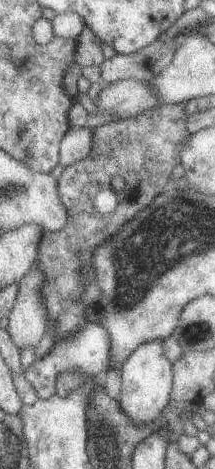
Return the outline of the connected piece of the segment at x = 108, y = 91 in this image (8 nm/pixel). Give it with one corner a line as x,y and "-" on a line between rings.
125,79
104,85
92,100
96,114
106,114
112,120
134,117
158,103
149,83

